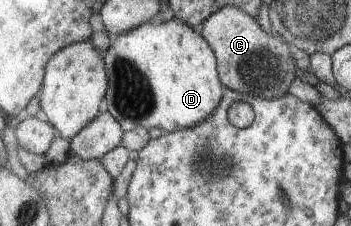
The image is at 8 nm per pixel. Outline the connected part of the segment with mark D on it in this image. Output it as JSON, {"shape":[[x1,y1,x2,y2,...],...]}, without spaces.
{"shape":[[176,17,159,25,146,22,117,38,103,53,108,78,105,100,107,112,120,123,124,132,132,131,135,126,147,130,159,127,163,133,185,130,214,113,227,88,220,81,212,48,187,23]]}

